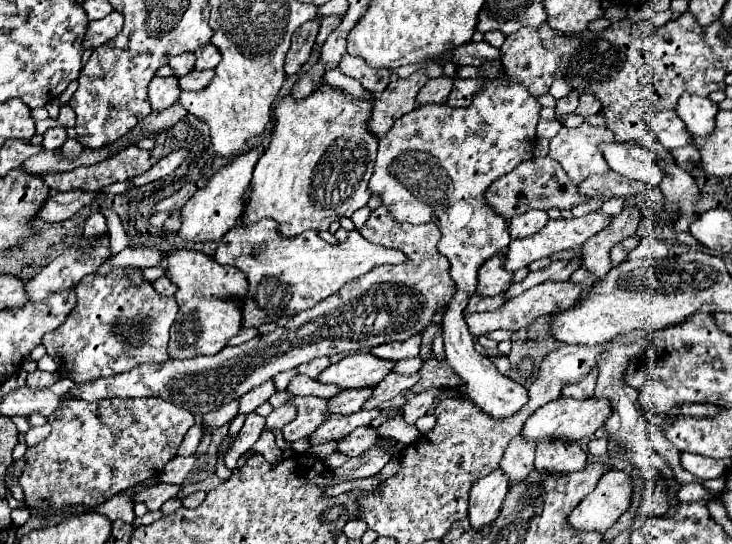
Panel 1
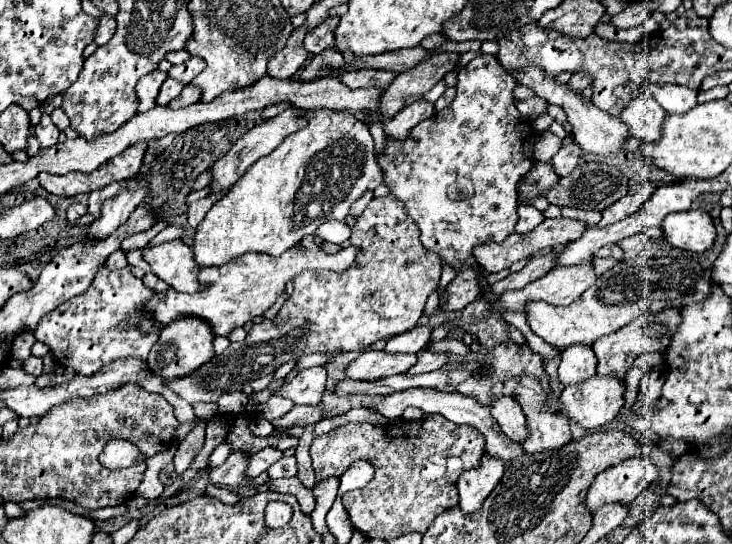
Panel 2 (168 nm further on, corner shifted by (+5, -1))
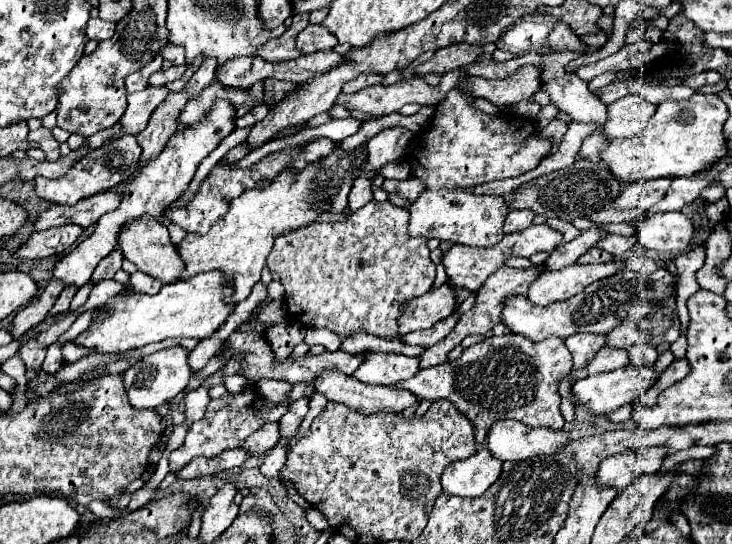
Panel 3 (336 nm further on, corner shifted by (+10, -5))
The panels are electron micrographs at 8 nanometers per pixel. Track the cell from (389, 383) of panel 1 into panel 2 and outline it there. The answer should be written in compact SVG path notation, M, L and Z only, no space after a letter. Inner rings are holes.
M427 351L427 353L423 353L421 357L419 357L419 361L405 373L405 375L419 375L419 373L427 373L427 371L433 371L433 369L439 369L439 367L443 367L447 363L447 355L443 355L443 353L431 353L431 351Z

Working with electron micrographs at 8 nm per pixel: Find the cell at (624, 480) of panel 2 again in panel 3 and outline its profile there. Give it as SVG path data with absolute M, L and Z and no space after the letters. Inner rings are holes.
M648 447L606 457L598 469L598 481L604 487L624 489L636 473L656 473L666 455L668 447Z

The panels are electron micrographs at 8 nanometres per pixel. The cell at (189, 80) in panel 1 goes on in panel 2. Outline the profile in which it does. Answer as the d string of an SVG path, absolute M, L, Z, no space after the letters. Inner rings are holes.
M167 77L165 83L161 85L161 91L159 91L159 97L157 97L159 99L159 105L167 105L171 99L175 99L183 91L183 87L185 87L185 83Z

